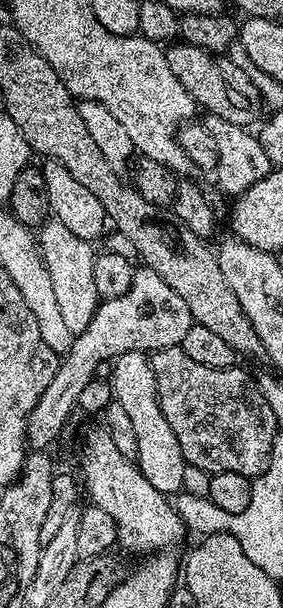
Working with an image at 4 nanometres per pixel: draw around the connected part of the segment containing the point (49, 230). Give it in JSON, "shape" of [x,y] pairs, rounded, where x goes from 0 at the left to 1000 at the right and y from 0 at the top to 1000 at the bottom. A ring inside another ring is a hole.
{"shape":[[[191,359],[134,377],[131,393],[138,418],[173,444],[173,457],[187,462],[187,484],[201,488],[230,536],[244,536],[254,549],[293,546],[314,530],[329,530],[332,513],[353,500],[343,464],[329,459],[339,410],[322,410],[332,408],[325,396],[272,391],[272,385],[254,385],[223,367]]]}

